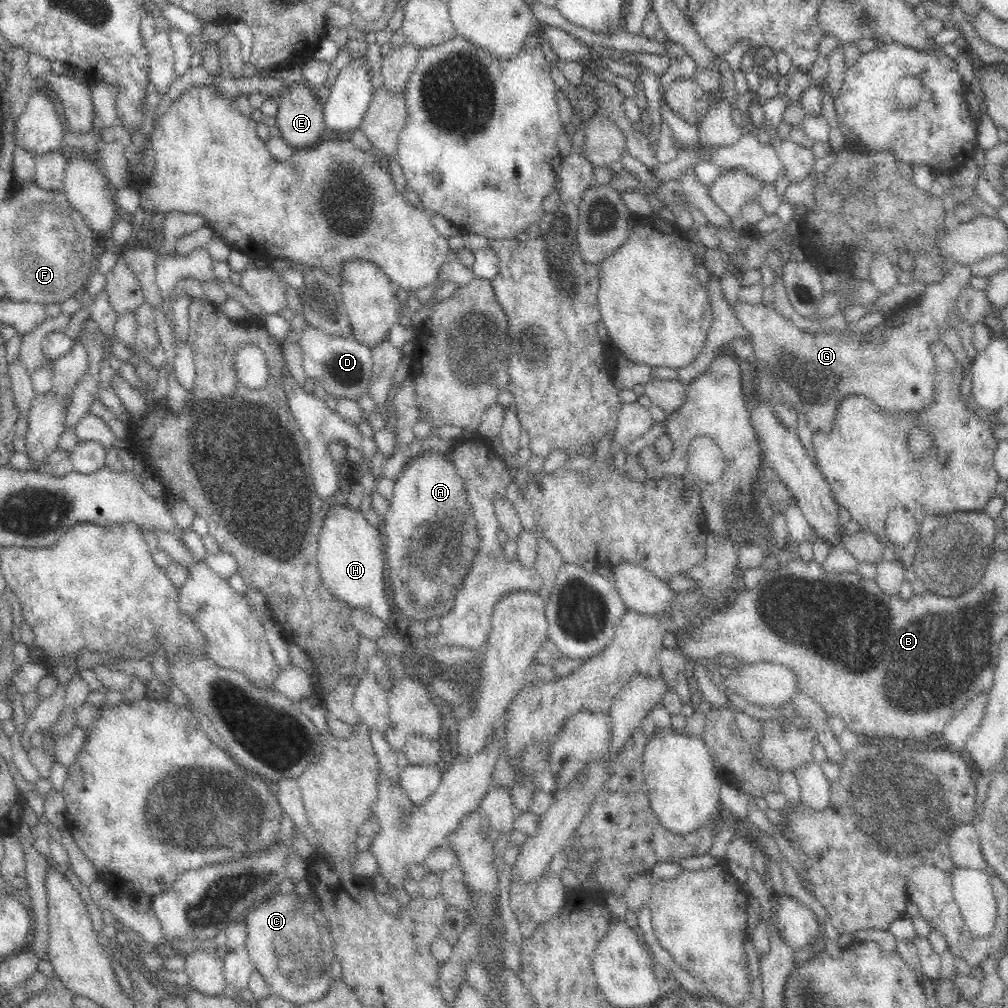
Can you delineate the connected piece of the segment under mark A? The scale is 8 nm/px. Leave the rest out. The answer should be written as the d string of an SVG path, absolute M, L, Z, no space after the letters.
M436 449L425 450L411 457L411 460L404 465L402 470L394 482L392 488L392 496L389 498L389 506L385 514L385 520L382 524L382 537L385 545L385 559L387 569L390 570L390 587L392 592L389 594L390 603L398 612L402 612L405 618L415 618L416 620L425 621L426 619L435 617L439 619L444 614L448 614L452 610L453 602L462 586L463 580L468 576L468 572L472 570L474 557L477 555L480 546L479 532L477 532L477 520L473 516L473 510L469 500L467 500L467 492L463 478L458 474L456 467L448 457L448 453L438 451Z

